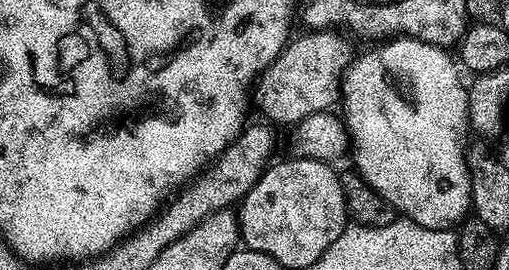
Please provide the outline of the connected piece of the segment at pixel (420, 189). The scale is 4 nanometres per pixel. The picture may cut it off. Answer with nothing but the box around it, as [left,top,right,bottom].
[340,37,471,231]

